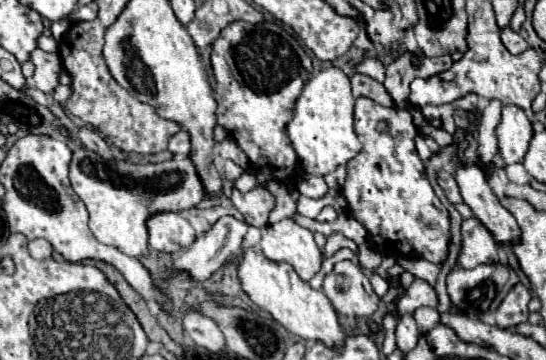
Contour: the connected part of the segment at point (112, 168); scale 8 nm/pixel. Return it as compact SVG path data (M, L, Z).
M76 149L70 163L70 181L76 195L86 203L92 235L130 257L148 255L146 219L150 215L158 211L182 213L204 199L204 187L190 159L136 165L132 161L106 161L94 151Z

